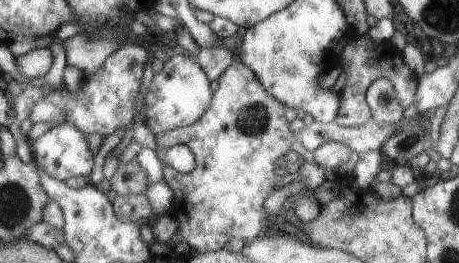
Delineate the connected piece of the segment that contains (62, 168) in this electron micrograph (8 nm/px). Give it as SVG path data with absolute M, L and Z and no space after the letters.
M73 124L53 126L31 143L34 165L57 180L87 176L93 166L93 154L87 148L85 133Z

